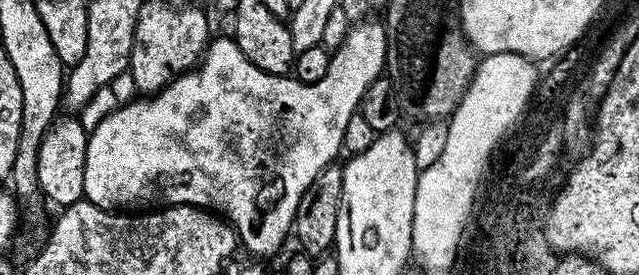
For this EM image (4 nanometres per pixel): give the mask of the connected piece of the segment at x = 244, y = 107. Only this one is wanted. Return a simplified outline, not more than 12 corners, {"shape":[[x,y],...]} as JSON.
{"shape":[[229,35],[88,136],[84,199],[189,204],[270,256],[386,67],[302,84]]}

